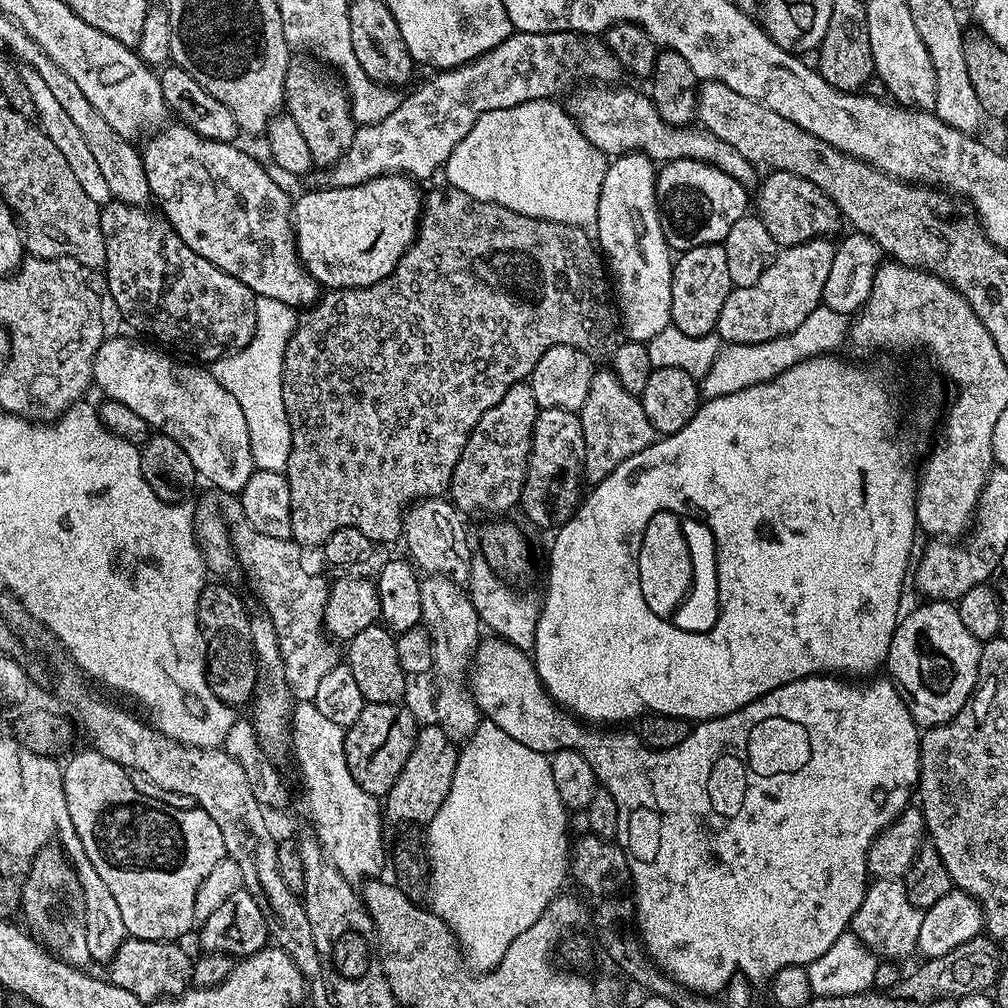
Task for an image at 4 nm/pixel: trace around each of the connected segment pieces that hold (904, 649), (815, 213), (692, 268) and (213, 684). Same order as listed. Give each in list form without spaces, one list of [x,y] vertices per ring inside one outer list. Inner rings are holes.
[[[928,600],[920,603],[924,604],[918,605],[909,616],[907,613],[897,623],[896,632],[888,647],[886,669],[888,668],[889,674],[893,676],[889,677],[899,685],[903,695],[907,697],[908,711],[912,713],[912,719],[917,725],[929,729],[948,723],[948,710],[952,710],[954,706],[950,706],[946,692],[952,690],[952,684],[960,678],[962,672],[966,672],[966,668],[980,668],[982,644],[974,638],[974,634],[970,634],[970,630],[966,630],[966,626],[962,626],[960,610],[955,603],[947,600]]]
[[[773,171],[770,176],[760,198],[760,216],[780,246],[807,244],[809,240],[831,237],[831,232],[839,230],[842,225],[840,208],[814,182],[786,171]]]
[[[723,243],[707,244],[679,253],[672,266],[672,324],[682,334],[706,336],[716,327],[734,285]]]
[[[208,582],[198,594],[196,620],[200,623],[202,641],[205,643],[205,678],[218,699],[228,705],[240,703],[252,692],[256,684],[258,659],[252,642],[252,621],[244,604],[224,582]]]

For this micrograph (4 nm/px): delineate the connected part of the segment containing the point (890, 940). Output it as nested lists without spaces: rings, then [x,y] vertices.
[[[873,879],[862,898],[862,906],[854,914],[850,932],[877,958],[899,961],[899,956],[908,956],[917,951],[919,930],[924,912],[908,896],[908,884],[903,879]]]

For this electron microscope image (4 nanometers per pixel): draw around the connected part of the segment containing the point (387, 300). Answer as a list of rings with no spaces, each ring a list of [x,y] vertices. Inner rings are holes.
[[[449,187],[447,191],[437,204],[427,205],[419,235],[390,275],[365,288],[341,291],[337,300],[329,304],[321,303],[305,311],[299,317],[296,333],[288,344],[284,356],[282,402],[286,406],[292,449],[286,475],[292,499],[292,540],[305,549],[319,549],[335,531],[343,528],[357,528],[372,542],[391,542],[399,536],[401,539],[406,528],[404,507],[415,500],[445,495],[449,491],[463,447],[479,419],[502,401],[515,383],[531,377],[546,350],[559,344],[593,350],[599,344],[606,343],[615,334],[616,328],[618,332],[618,312],[610,291],[610,276],[593,237],[588,237],[585,229],[577,228],[574,224],[530,218],[526,214],[503,208],[501,204],[470,198],[470,194],[454,187]]]

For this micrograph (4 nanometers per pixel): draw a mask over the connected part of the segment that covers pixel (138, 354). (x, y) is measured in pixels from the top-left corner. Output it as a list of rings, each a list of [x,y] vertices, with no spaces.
[[[116,336],[113,340],[112,337],[105,339],[96,351],[96,359],[92,362],[92,379],[95,387],[100,387],[113,400],[113,405],[129,408],[131,412],[138,414],[138,418],[146,418],[146,422],[153,429],[162,430],[163,435],[178,442],[178,446],[186,450],[190,462],[194,462],[196,475],[201,481],[209,480],[208,484],[213,489],[222,492],[239,493],[254,471],[252,452],[249,450],[248,427],[242,408],[238,406],[234,396],[213,378],[207,367],[197,366],[195,363],[183,364],[182,361],[159,352],[164,351],[159,347],[148,344],[127,340],[124,336]]]

